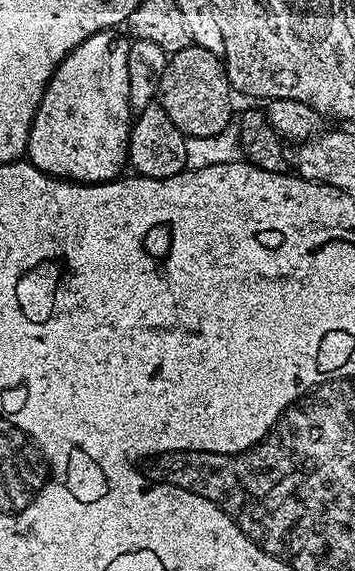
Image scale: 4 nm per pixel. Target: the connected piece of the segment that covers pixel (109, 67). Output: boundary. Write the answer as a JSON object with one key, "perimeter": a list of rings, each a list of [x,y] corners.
{"perimeter":[[[102,30],[100,33],[94,34],[88,40],[84,40],[84,44],[80,44],[75,48],[56,68],[56,72],[50,78],[44,96],[40,100],[36,116],[30,125],[25,157],[31,166],[43,170],[46,174],[51,174],[54,178],[64,178],[67,182],[84,182],[87,184],[91,182],[113,182],[127,169],[130,152],[130,128],[132,125],[132,111],[128,100],[128,48],[131,39],[125,33],[122,33],[123,35],[118,33],[122,32]]]}

